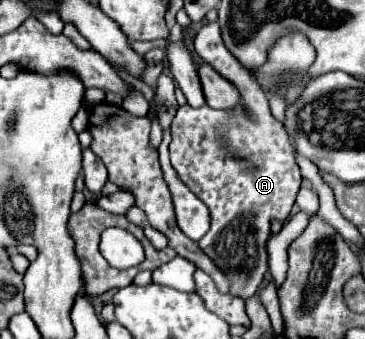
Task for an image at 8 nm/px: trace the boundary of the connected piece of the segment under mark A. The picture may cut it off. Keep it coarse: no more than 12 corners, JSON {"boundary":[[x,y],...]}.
{"boundary":[[218,24],[196,54],[242,106],[178,108],[170,162],[208,206],[198,242],[240,298],[302,176],[284,126]]}

